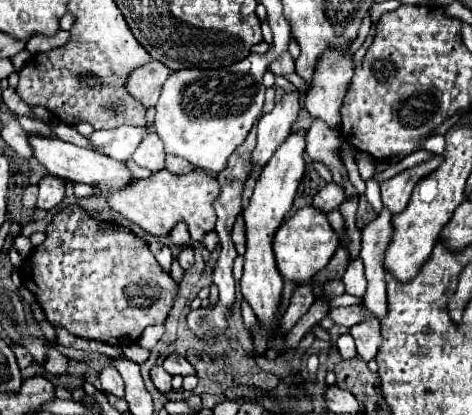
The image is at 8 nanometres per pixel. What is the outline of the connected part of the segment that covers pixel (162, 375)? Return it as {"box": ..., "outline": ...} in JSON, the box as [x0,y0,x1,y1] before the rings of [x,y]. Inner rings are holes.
{"box":[150,365,172,393],"outline":[[[156,365],[156,367],[152,367],[152,371],[150,371],[150,377],[152,377],[152,381],[154,381],[154,385],[162,391],[162,393],[168,393],[168,391],[172,391],[172,385],[170,385],[170,381],[172,381],[172,375],[162,367],[162,365]]]}

